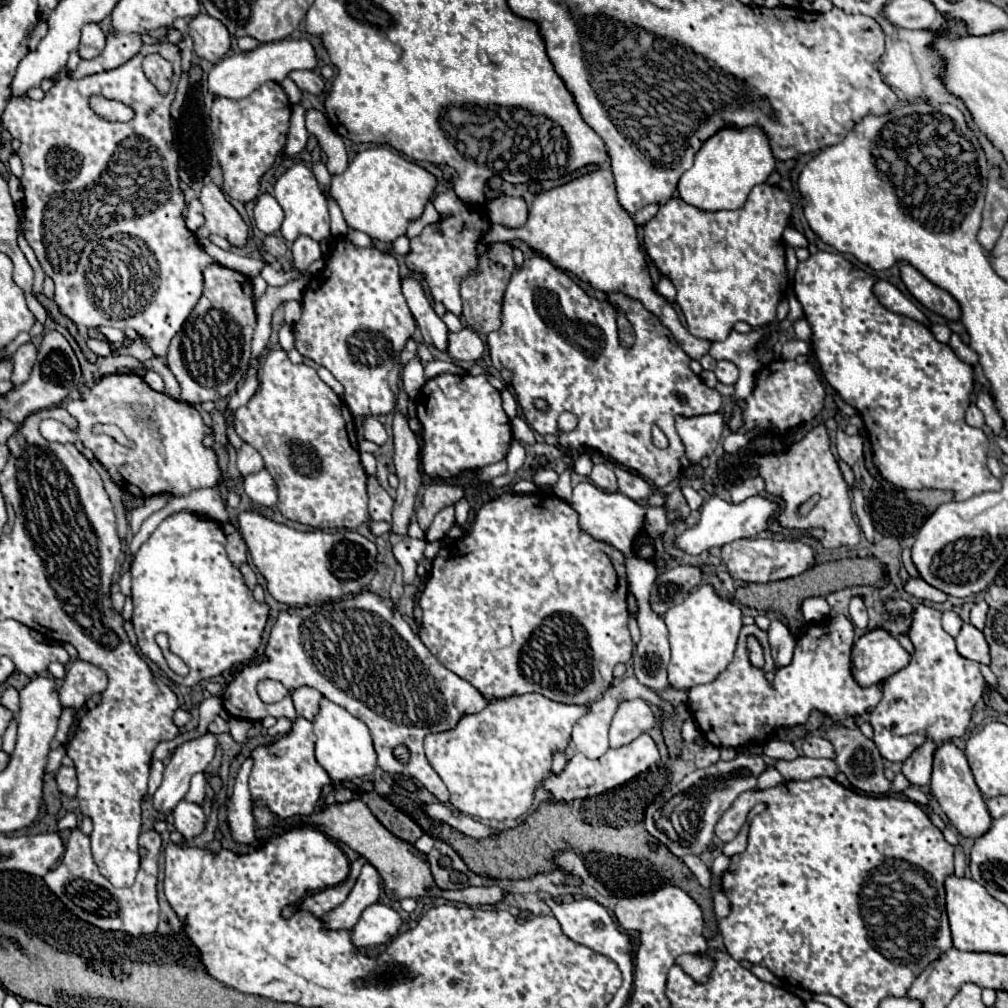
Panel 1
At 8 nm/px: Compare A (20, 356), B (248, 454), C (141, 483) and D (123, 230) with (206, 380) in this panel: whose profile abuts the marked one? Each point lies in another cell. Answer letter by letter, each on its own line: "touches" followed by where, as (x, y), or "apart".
A: apart
B: apart
C: touches (187, 402)
D: touches (192, 309)

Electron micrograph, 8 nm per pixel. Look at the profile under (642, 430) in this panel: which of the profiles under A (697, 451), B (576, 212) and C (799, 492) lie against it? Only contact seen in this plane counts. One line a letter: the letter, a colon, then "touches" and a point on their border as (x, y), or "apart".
A: touches (690, 417)
B: touches (657, 317)
C: apart

